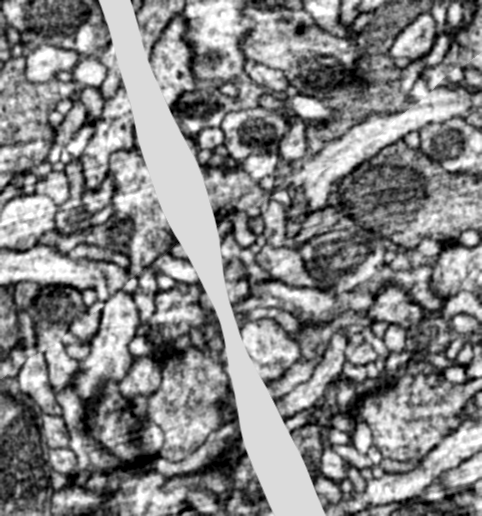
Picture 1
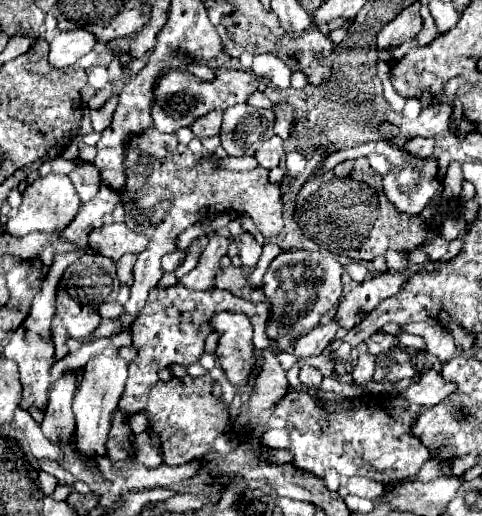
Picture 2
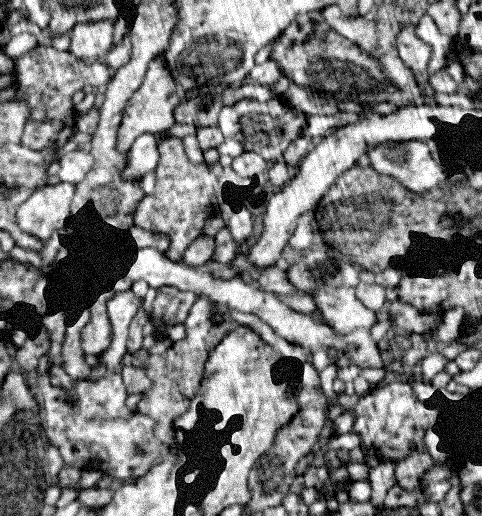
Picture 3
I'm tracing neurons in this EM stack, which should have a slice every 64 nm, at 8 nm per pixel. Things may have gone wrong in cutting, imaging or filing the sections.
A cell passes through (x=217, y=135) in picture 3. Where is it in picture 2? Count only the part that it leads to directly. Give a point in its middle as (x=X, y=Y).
(x=209, y=126)

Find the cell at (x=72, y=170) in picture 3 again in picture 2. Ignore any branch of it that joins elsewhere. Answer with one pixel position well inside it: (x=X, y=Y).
(x=87, y=179)

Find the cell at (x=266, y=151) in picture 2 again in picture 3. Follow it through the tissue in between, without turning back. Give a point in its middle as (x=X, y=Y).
(x=249, y=164)

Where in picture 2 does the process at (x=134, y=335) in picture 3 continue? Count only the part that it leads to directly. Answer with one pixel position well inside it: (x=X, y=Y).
(x=167, y=189)

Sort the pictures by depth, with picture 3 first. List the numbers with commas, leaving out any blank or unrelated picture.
3, 1, 2

